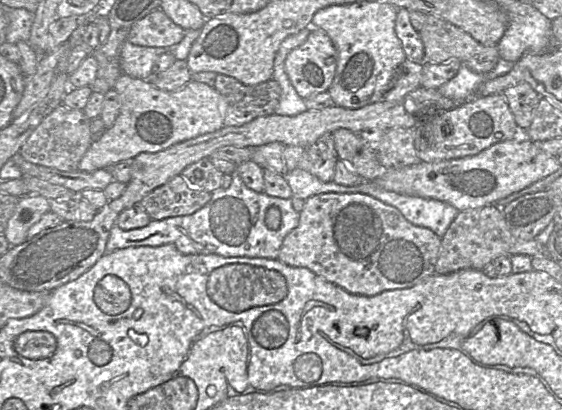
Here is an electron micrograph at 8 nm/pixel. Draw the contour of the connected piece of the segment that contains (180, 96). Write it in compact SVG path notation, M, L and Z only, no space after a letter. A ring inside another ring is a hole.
M123 73L117 79L114 89L120 96L120 112L114 124L107 128L98 140L92 142L79 163L80 171L112 168L117 163L133 159L140 153L162 151L174 144L215 132L224 126L225 100L214 87L205 83L191 79L181 88L165 91L155 87L148 79L134 78Z

